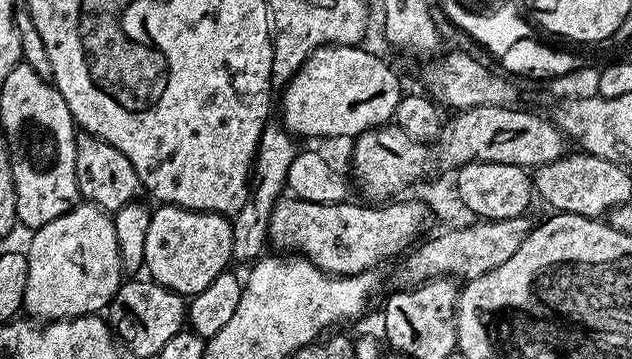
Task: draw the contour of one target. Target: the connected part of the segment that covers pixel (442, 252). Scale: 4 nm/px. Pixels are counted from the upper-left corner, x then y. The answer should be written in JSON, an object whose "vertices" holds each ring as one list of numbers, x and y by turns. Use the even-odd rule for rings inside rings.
{"vertices":[[525,215,501,221,477,219,470,227,448,232,440,231,437,237,432,237,429,241,421,240,403,258,405,261,401,263,400,270,396,273,397,279,401,281,399,284,404,287,415,287,424,284,431,277,459,279,467,283,486,275,486,271,494,271,494,267,502,267,502,263,506,263,506,259,510,259,514,251,522,247,522,243,532,232,534,221,530,218,531,216]]}

